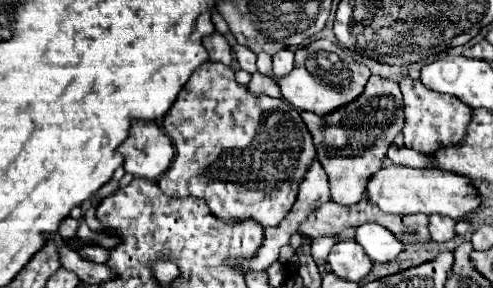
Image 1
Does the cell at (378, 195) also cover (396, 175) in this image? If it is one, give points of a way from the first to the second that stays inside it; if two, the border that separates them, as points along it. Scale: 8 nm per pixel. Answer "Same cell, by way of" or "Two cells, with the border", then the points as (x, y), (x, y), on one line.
Same cell, by way of (376, 184)

